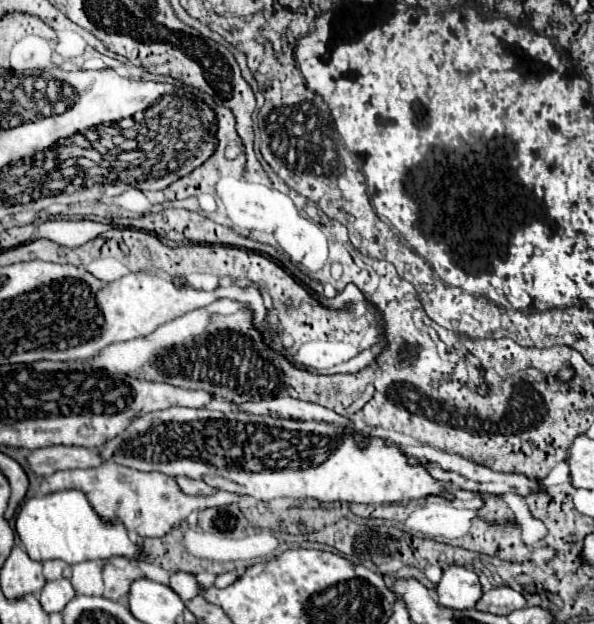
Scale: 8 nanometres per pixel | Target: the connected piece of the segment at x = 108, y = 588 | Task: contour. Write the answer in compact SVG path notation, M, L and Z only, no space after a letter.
M111 558L103 566L105 592L103 596L109 600L117 600L119 596L127 596L129 584L139 578L141 572L127 558Z

